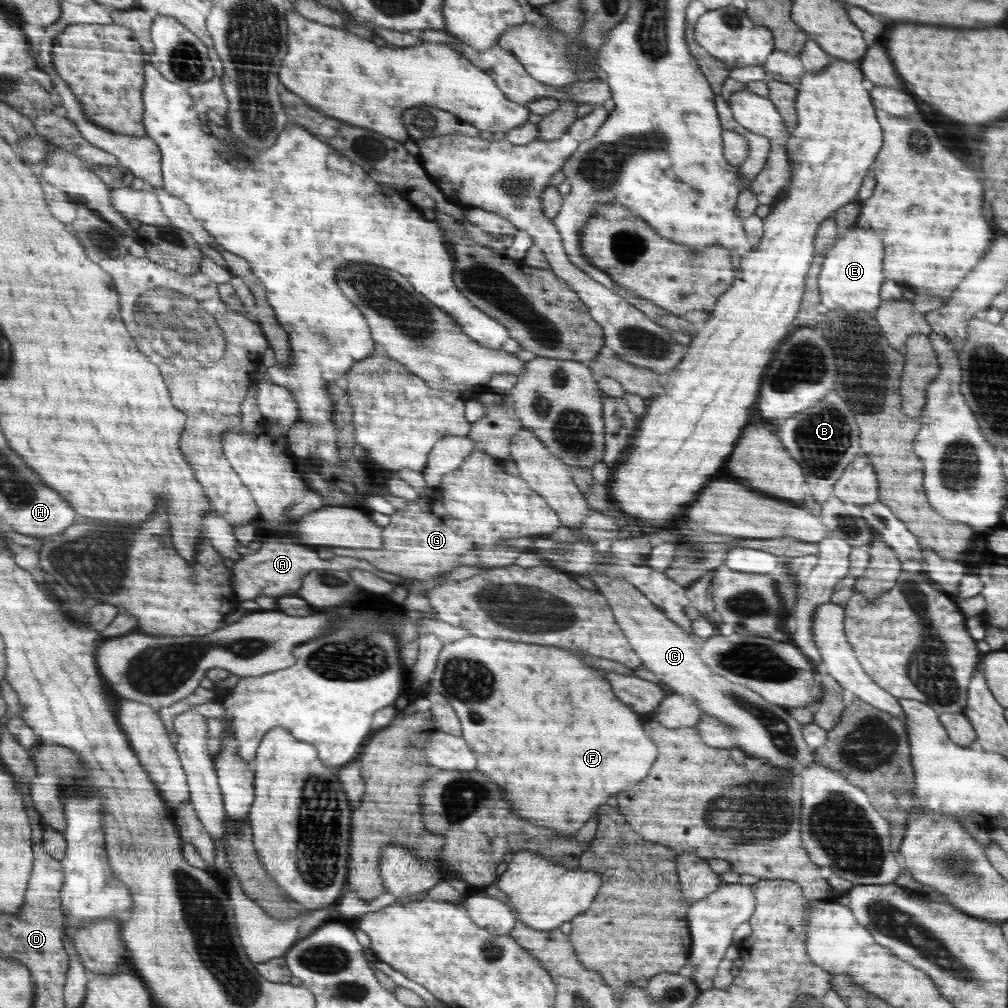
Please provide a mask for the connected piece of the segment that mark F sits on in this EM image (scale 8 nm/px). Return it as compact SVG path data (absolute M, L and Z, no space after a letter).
M468 635L453 643L443 645L443 650L438 659L439 662L431 676L431 683L426 693L440 693L446 700L449 700L450 706L452 706L461 722L461 737L466 739L472 750L476 750L476 758L480 758L480 770L486 772L488 778L492 778L498 786L502 786L506 790L508 800L514 806L514 814L518 814L518 816L522 816L530 822L544 824L546 828L550 824L550 828L562 832L564 836L574 834L596 812L596 808L606 802L606 798L610 794L622 792L628 786L635 785L638 780L643 780L646 774L650 772L650 766L658 760L659 750L656 750L658 747L644 734L640 716L634 710L630 710L626 704L622 704L614 696L614 692L610 688L610 682L596 668L586 666L582 662L582 656L574 650L562 650L562 648L556 648L556 646L524 644L524 642L510 642L509 640L498 640L498 638L478 638Z

